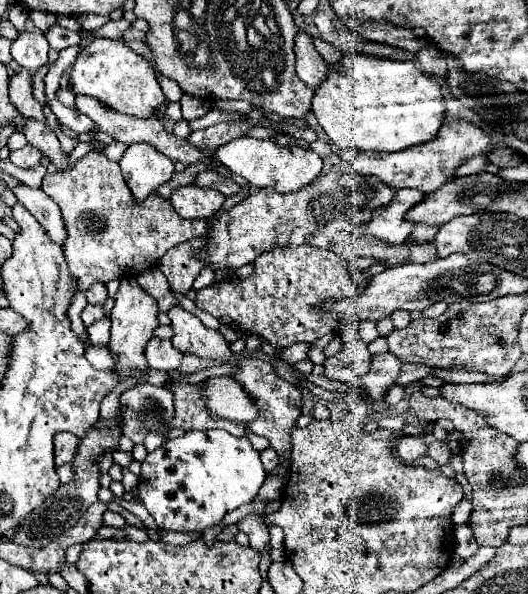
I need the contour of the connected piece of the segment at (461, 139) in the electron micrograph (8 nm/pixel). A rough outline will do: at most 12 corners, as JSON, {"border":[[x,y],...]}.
{"border":[[467,120],[397,154],[357,152],[353,170],[431,194],[459,162],[491,152]]}

